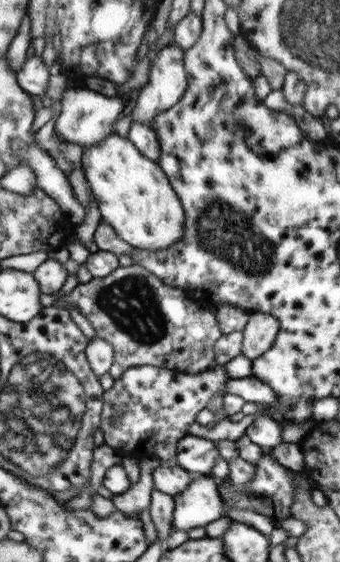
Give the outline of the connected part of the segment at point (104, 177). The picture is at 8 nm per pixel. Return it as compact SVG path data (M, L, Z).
M113 133L102 142L84 146L82 170L96 197L102 220L115 230L124 242L141 248L159 252L165 250L185 236L185 208L175 187L158 162L146 158L122 136Z

